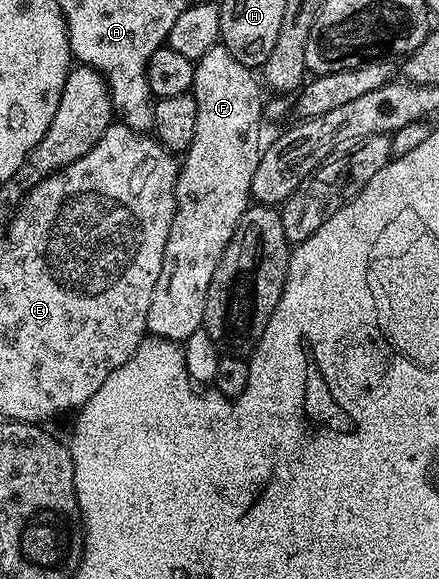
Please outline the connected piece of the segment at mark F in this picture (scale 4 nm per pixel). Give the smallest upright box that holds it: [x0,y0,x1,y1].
[147,47,265,341]

